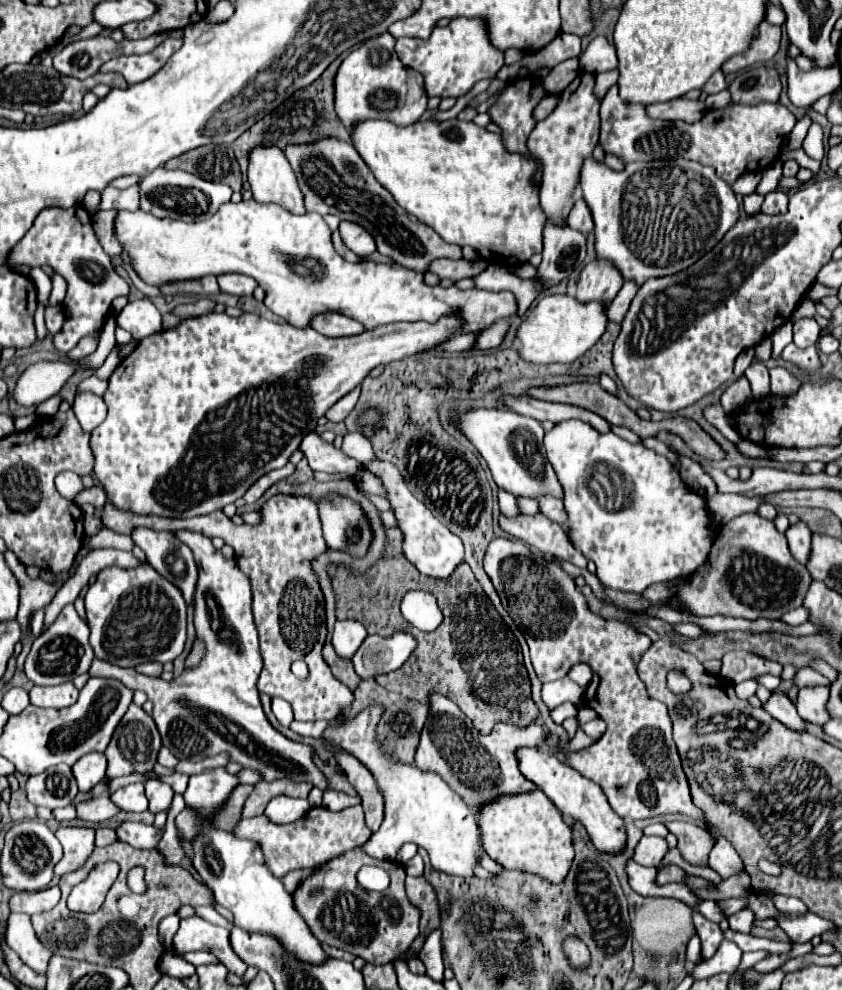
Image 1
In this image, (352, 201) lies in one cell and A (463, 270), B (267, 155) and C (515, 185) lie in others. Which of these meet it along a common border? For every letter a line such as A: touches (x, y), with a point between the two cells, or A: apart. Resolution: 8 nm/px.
A: touches (440, 258)
B: touches (296, 179)
C: touches (397, 202)

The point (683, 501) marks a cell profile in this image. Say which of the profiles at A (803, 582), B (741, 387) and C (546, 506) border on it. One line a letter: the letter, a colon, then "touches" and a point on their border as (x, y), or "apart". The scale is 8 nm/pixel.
A: touches (707, 557)
B: apart
C: touches (565, 513)

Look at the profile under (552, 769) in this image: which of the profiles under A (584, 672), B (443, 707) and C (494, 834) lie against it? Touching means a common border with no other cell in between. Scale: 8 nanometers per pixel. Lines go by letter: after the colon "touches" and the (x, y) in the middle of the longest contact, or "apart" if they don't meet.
A: apart
B: touches (521, 772)
C: touches (550, 800)

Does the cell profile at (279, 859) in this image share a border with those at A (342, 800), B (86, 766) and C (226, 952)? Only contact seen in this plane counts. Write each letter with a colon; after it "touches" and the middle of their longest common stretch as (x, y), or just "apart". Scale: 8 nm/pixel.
A: touches (341, 809)
B: apart
C: apart

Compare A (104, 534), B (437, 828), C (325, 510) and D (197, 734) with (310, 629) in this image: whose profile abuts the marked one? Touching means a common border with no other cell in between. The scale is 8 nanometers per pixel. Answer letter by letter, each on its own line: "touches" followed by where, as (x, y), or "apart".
A: touches (115, 531)
B: touches (340, 711)
C: touches (321, 526)
D: touches (253, 620)

